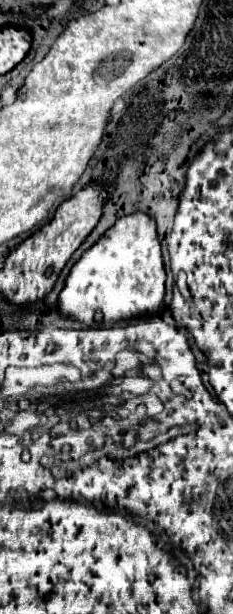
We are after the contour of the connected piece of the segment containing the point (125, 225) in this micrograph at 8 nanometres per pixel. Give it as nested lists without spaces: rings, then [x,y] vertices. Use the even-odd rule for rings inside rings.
[[[133,212],[119,218],[99,242],[95,242],[71,268],[65,286],[59,294],[61,314],[69,314],[89,326],[113,326],[117,322],[127,322],[139,314],[155,312],[165,296],[165,266],[161,256],[161,242],[157,236],[155,222],[145,212]]]

